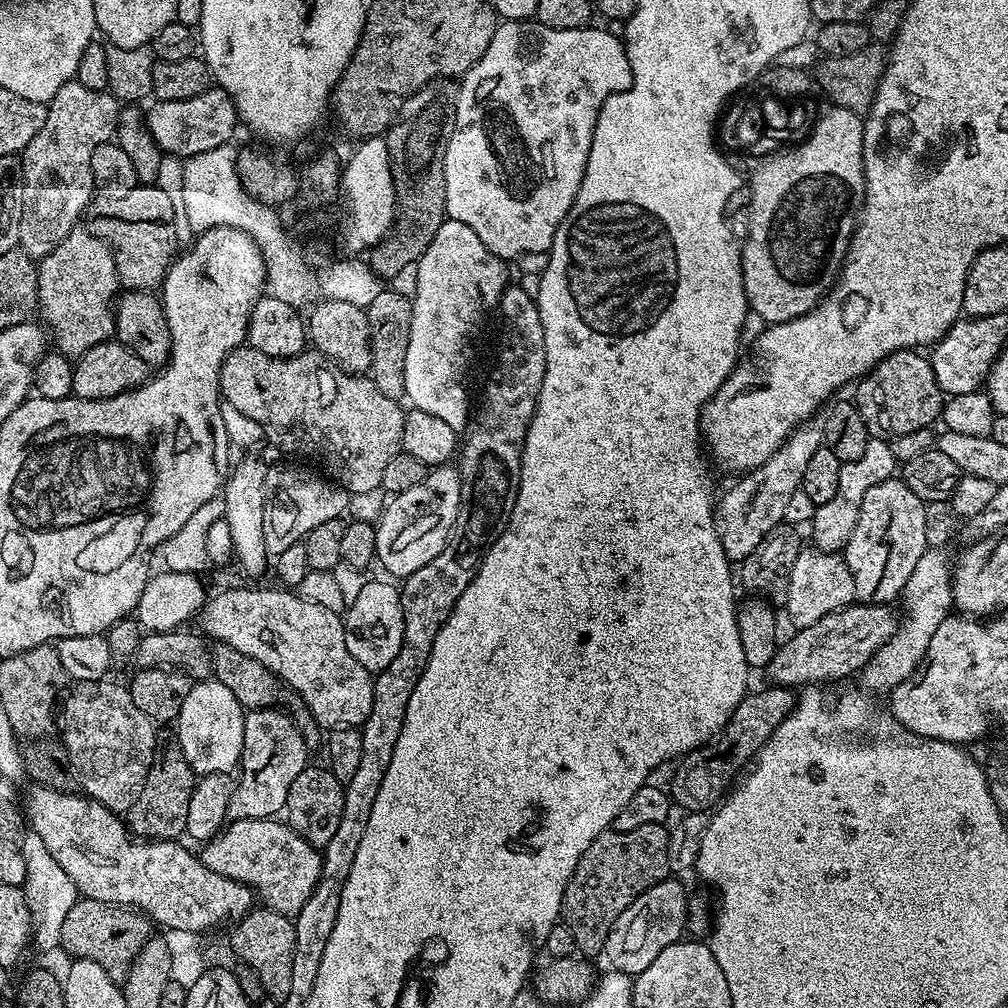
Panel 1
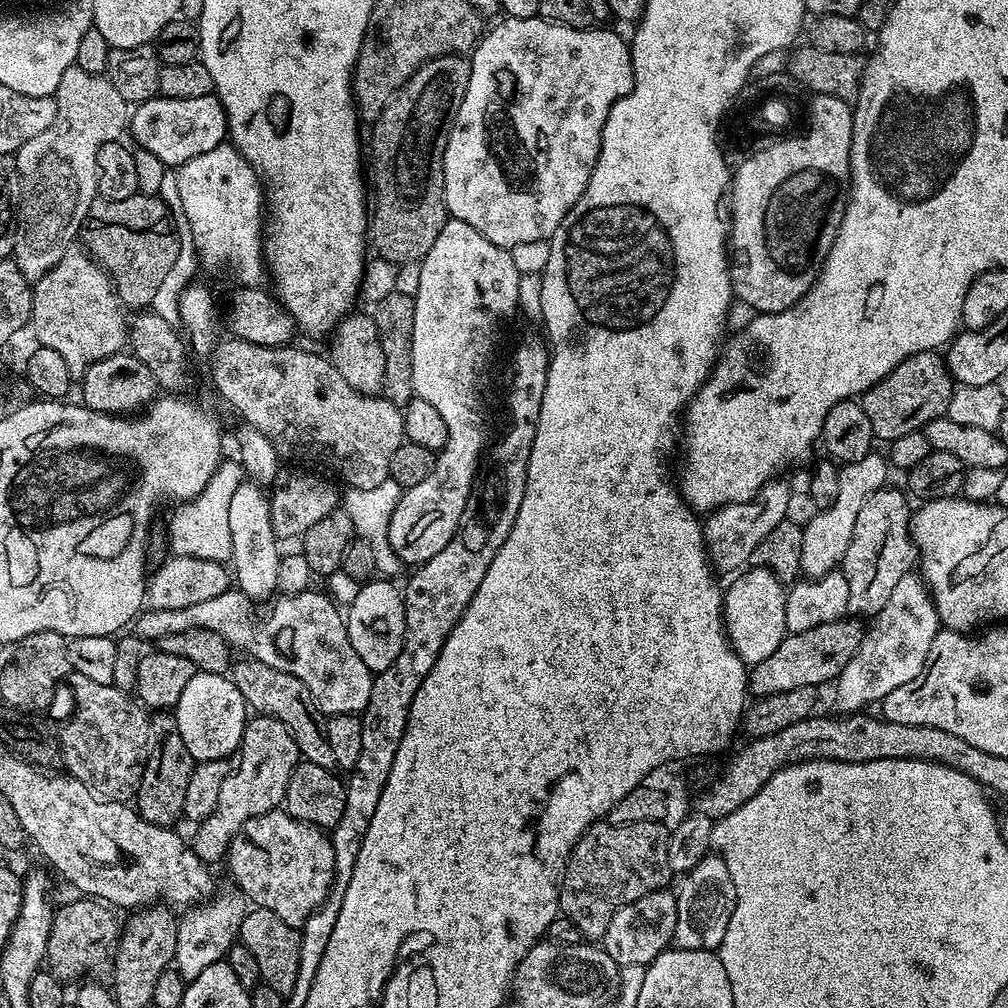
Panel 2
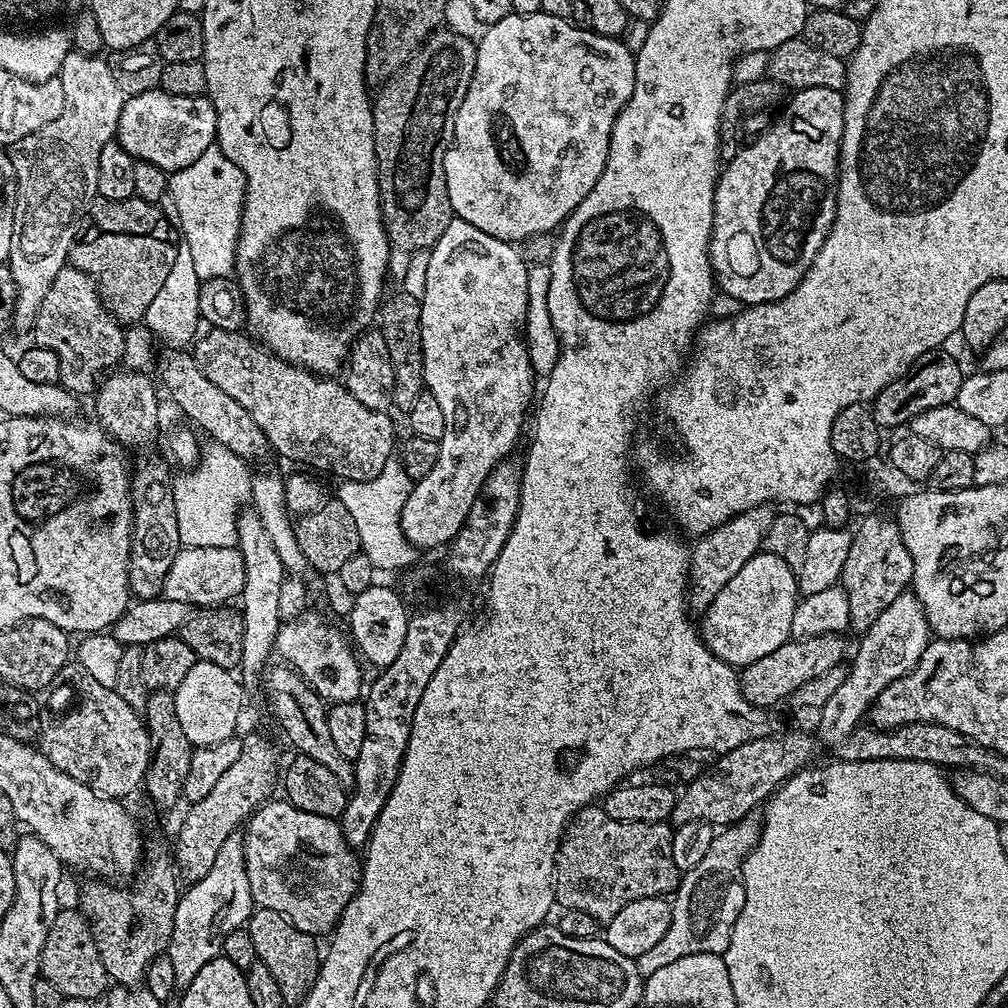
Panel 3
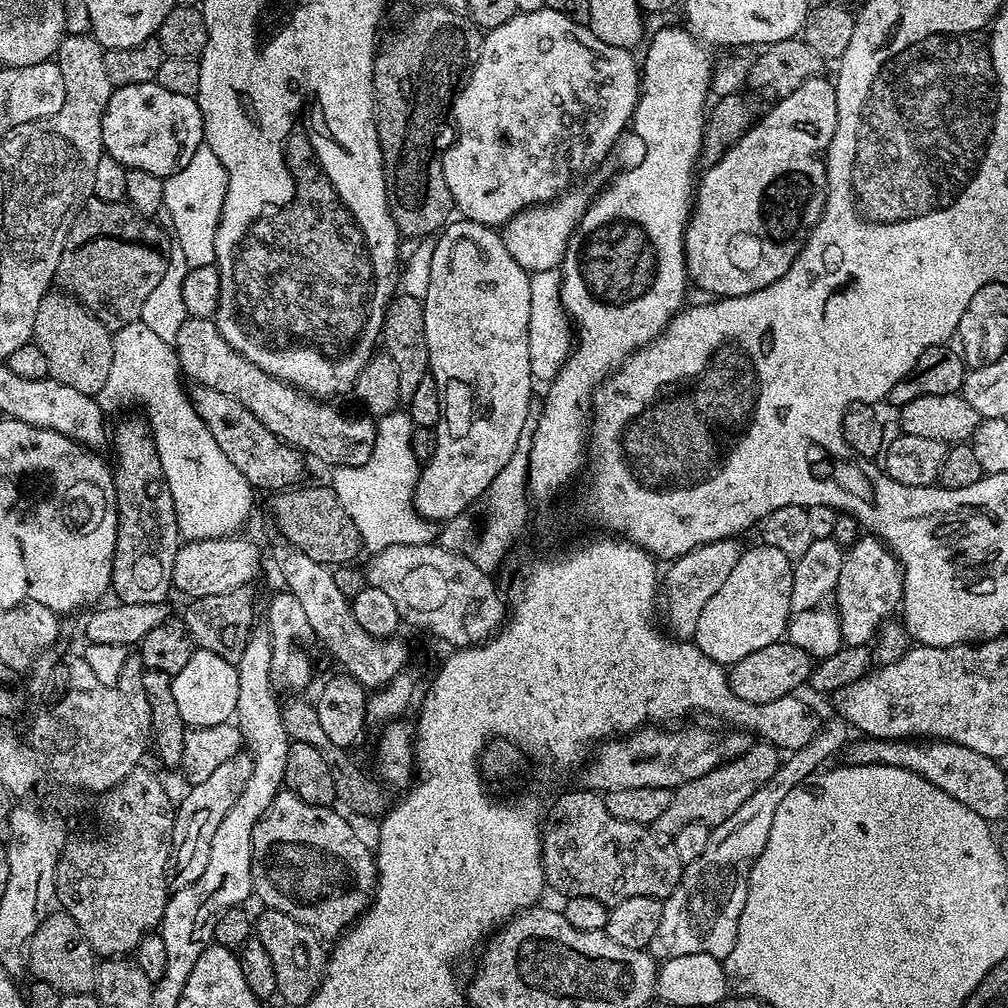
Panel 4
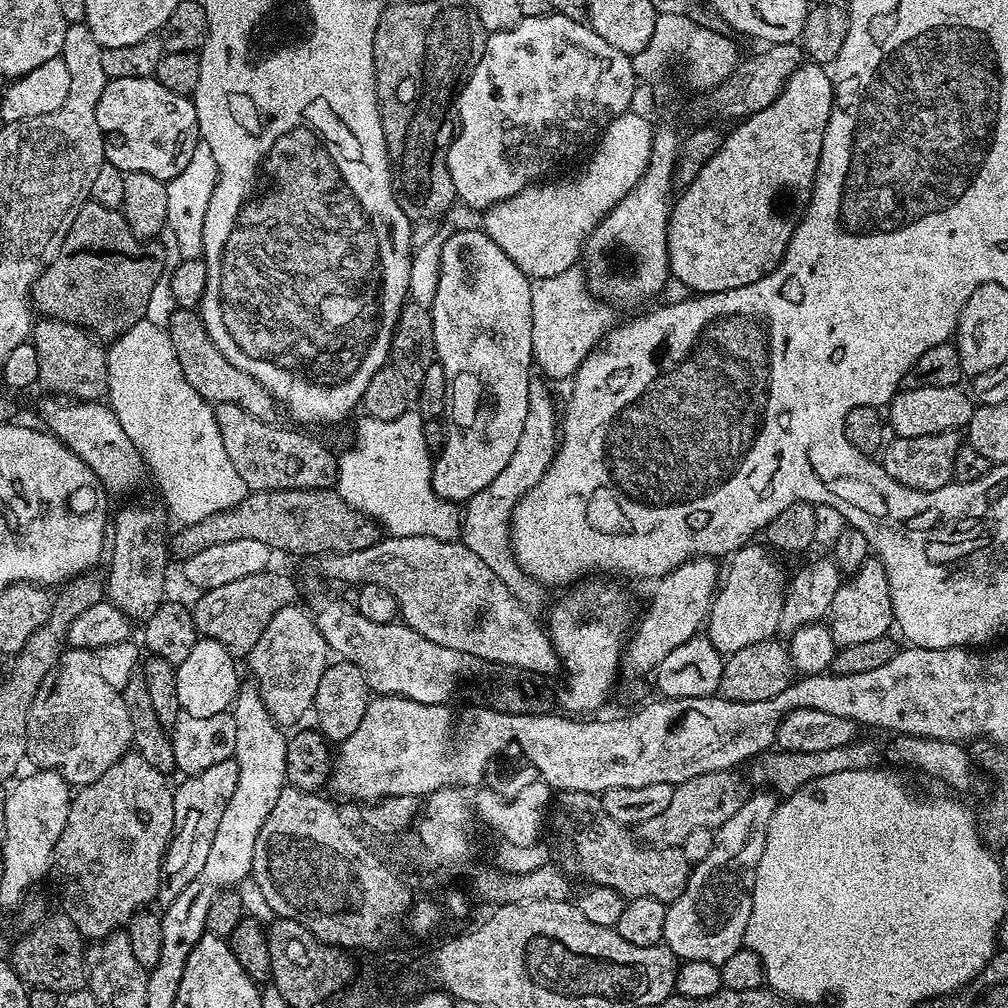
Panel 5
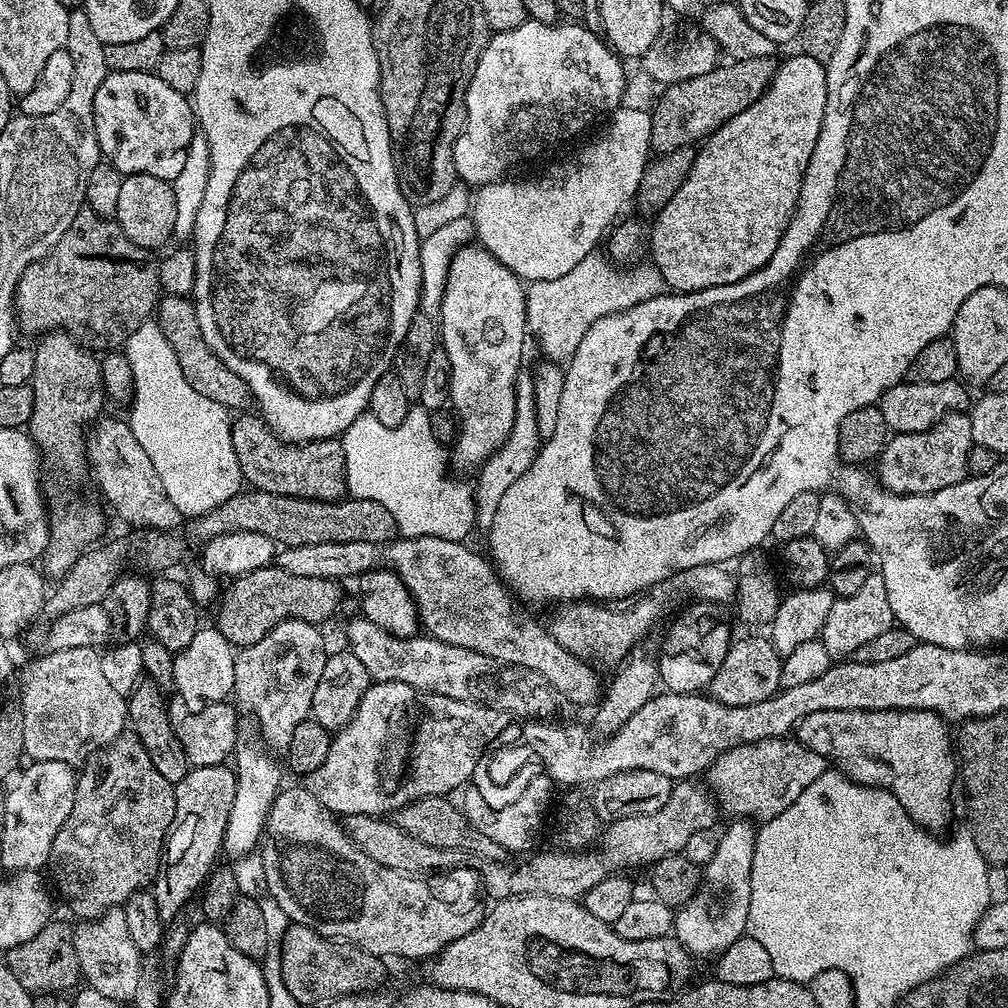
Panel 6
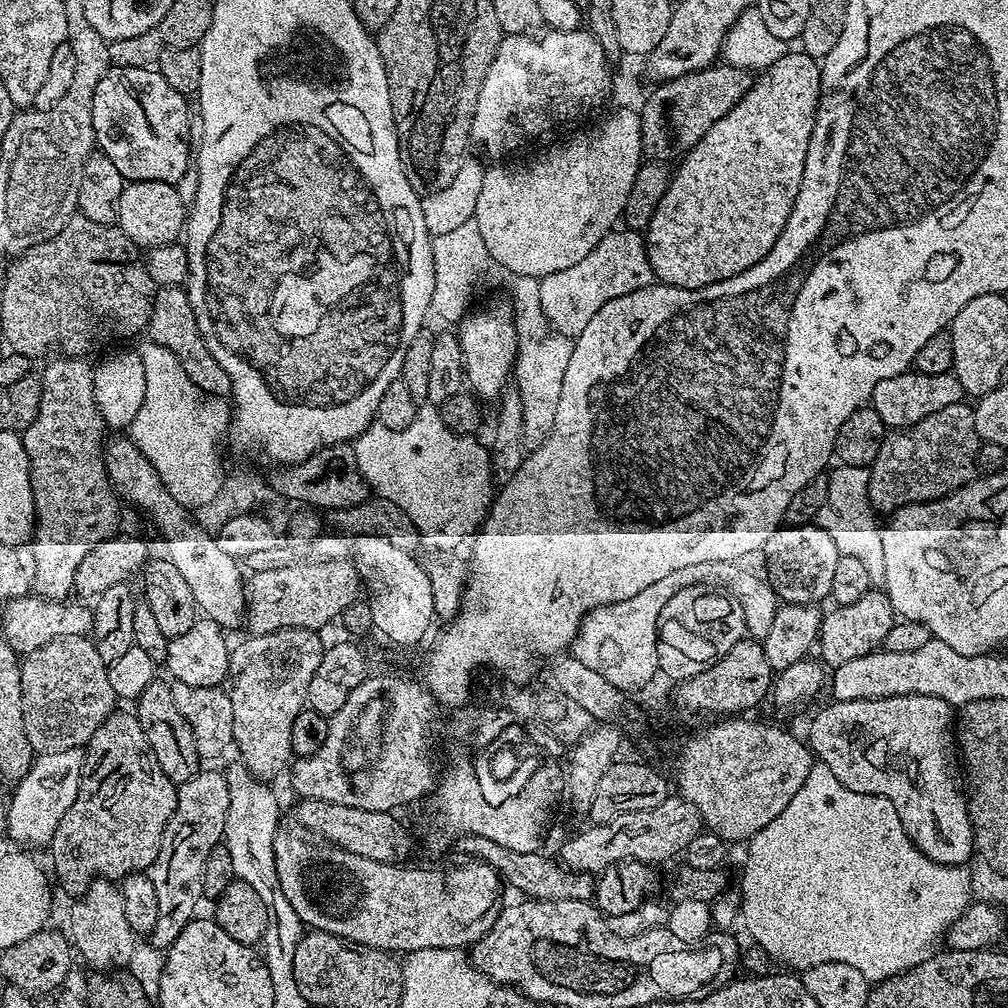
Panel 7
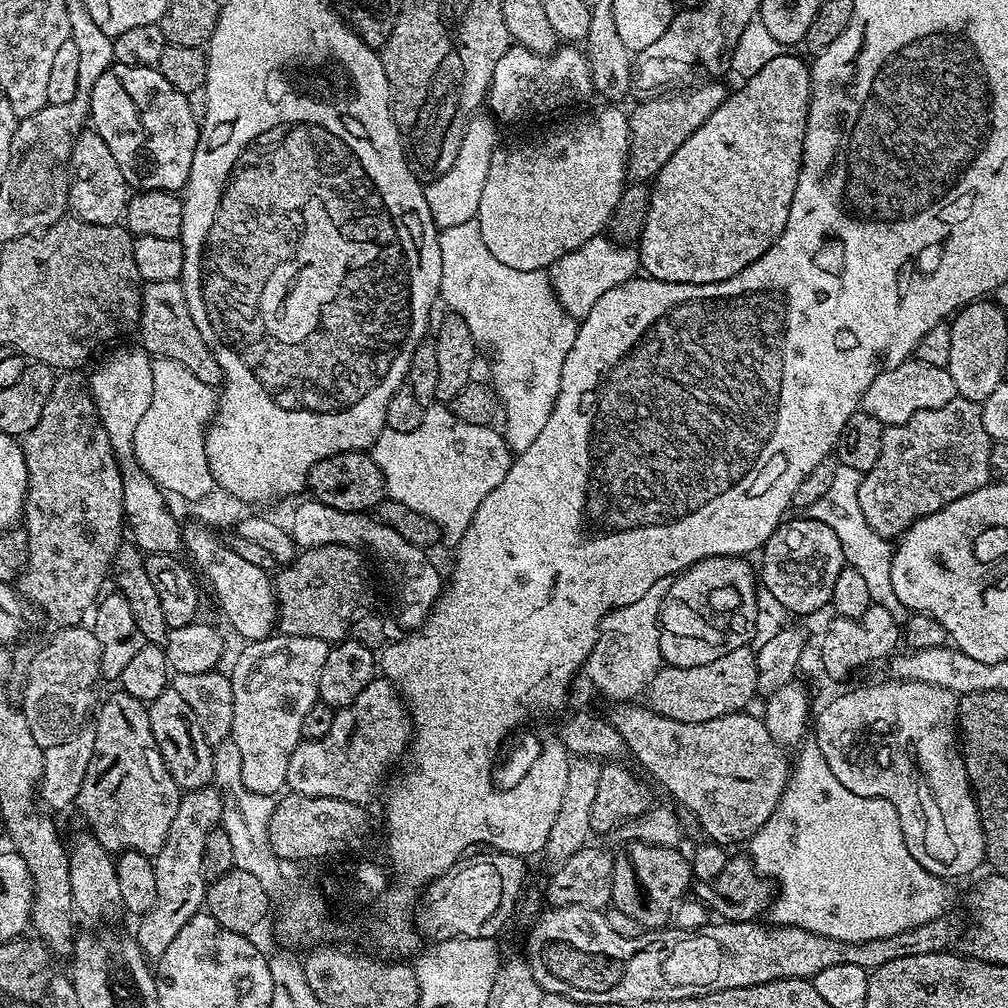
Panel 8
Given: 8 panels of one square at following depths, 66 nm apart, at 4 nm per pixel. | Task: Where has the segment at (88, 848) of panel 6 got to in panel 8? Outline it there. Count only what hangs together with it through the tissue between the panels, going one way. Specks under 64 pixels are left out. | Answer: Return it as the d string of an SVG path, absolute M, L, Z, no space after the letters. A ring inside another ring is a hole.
M116 690L113 696L108 696L105 700L103 697L94 716L94 727L94 755L90 758L90 766L86 766L86 778L82 778L75 807L80 808L85 822L92 827L89 828L91 835L95 836L96 841L109 854L141 852L143 856L155 858L166 842L166 834L170 830L170 822L174 822L174 814L178 814L182 789L176 785L174 778L170 778L166 762L162 762L162 754L150 730L145 701Z

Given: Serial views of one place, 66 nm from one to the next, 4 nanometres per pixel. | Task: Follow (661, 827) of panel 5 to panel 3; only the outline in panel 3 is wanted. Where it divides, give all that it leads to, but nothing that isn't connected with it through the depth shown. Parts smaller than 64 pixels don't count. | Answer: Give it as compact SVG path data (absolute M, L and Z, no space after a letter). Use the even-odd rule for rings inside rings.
M788 732L785 736L773 734L763 736L757 740L746 742L734 750L723 753L716 764L709 772L701 771L692 780L683 785L684 793L681 791L676 798L676 805L670 817L673 825L680 825L688 822L698 822L701 820L713 826L727 826L736 823L737 820L743 820L753 815L752 811L759 809L767 801L768 797L795 772L807 767L816 756L818 744L815 739L812 740L804 732Z

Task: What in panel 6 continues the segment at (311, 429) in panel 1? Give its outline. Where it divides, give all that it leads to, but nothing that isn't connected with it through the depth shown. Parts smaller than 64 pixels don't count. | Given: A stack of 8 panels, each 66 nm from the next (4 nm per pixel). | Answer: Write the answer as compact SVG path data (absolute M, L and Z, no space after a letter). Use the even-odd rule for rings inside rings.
M161 295L159 304L156 305L154 319L159 324L162 334L166 334L166 342L174 350L178 358L178 366L182 366L182 374L186 374L186 382L198 390L198 394L206 394L206 398L214 398L224 408L229 410L244 410L247 404L253 403L252 393L249 392L246 382L210 350L206 338L202 338L202 326L198 326L196 305L187 296Z

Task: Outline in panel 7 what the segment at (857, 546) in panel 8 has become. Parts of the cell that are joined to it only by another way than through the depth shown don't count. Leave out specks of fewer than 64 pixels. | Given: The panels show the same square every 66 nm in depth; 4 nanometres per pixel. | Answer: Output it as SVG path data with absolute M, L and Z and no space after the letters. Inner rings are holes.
M840 464L836 466L836 469L834 468L831 469L828 476L826 502L822 506L820 513L816 515L815 523L820 525L822 530L826 530L826 533L830 534L830 537L834 538L834 543L840 551L841 556L850 555L858 558L872 574L879 573L884 567L884 563L882 562L882 534L880 533L881 525L879 523L876 524L876 519L878 519L877 513L868 500L869 469L859 468L858 466L846 466L845 464Z

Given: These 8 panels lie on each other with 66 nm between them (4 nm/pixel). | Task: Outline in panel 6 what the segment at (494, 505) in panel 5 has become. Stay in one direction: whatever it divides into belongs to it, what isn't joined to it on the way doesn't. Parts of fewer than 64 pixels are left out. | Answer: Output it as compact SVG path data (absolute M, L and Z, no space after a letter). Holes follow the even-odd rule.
M521 367L518 378L515 379L515 418L511 432L494 455L482 464L478 470L478 482L474 484L474 502L476 508L476 524L484 530L491 528L494 516L497 514L498 503L502 502L504 494L514 486L533 464L536 458L542 437L537 426L537 402L534 398L535 373L528 367Z

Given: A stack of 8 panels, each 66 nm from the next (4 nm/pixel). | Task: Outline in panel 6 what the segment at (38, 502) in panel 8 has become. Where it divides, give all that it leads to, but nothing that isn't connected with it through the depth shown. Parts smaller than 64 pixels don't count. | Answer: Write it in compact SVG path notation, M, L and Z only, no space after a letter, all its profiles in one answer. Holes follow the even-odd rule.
M57 330L55 332L45 332L37 340L40 341L37 342L36 346L34 345L34 353L36 356L34 358L34 372L30 381L30 387L32 393L34 394L34 410L32 411L32 417L28 419L26 431L28 435L32 437L33 442L36 443L36 447L41 457L43 457L43 459L47 461L47 463L48 460L50 463L52 463L53 474L56 476L64 476L61 478L61 480L56 480L52 484L52 496L50 492L50 511L48 513L48 549L45 550L42 557L43 571L47 573L49 577L59 578L64 576L70 570L70 566L74 566L74 562L78 559L78 557L80 557L81 552L93 547L93 545L95 545L97 541L101 539L101 537L99 538L99 536L102 535L104 532L105 509L101 507L99 503L97 503L98 505L96 505L94 501L87 500L87 498L84 497L82 493L75 492L75 490L72 489L72 483L74 483L75 480L83 474L83 472L85 475L86 469L88 468L88 458L86 455L86 429L89 427L89 425L93 423L93 421L97 419L97 417L101 415L100 407L103 406L104 402L106 403L106 395L104 391L103 376L100 373L101 361L97 359L97 357L92 357L95 355L93 355L93 353L89 351L89 349L85 348L84 345L79 344L79 342L75 340L75 338L71 336L69 332L63 330Z

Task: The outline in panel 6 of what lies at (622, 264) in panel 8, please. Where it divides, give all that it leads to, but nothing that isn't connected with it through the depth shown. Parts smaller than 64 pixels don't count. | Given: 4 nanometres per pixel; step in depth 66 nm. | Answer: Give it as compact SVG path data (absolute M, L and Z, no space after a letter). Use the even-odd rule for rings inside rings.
M587 255L574 269L554 280L529 283L527 287L527 320L529 333L535 336L541 350L552 362L571 359L590 326L599 318L636 306L661 295L666 288L656 265L646 264L630 270L614 268L605 255Z

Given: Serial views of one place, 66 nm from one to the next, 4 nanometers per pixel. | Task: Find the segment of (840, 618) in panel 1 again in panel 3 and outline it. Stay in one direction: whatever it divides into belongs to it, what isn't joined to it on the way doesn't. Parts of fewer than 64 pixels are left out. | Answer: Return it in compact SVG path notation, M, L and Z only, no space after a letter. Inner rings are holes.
M831 632L825 636L810 636L807 638L791 638L778 649L771 651L770 654L763 655L756 662L750 663L742 668L739 673L740 678L740 695L746 698L746 702L753 709L768 710L771 704L787 701L788 697L794 694L794 690L798 690L798 686L806 686L806 682L810 682L810 678L818 678L822 674L826 674L826 670L832 670L834 666L844 664L844 639L843 635Z

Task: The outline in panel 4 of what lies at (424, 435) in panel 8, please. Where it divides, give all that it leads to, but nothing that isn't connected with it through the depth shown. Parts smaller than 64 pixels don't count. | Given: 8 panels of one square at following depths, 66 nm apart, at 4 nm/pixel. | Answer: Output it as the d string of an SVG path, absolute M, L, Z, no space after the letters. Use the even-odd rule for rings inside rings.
M397 410L379 417L374 450L365 464L356 467L337 465L331 472L330 487L339 505L357 526L360 541L375 554L392 545L424 545L433 543L437 527L416 512L415 493L420 463L413 453L411 436L414 425L407 411Z

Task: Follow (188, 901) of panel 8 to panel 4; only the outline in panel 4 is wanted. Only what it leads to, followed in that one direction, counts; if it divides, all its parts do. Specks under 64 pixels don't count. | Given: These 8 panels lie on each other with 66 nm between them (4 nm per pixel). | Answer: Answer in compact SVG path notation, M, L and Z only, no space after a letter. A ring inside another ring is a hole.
M242 750L234 758L222 762L206 782L191 785L184 796L184 801L179 801L176 809L176 835L174 837L174 855L170 861L170 884L173 889L185 888L198 878L202 878L202 870L206 870L206 862L210 858L210 842L214 842L214 834L218 831L218 826L222 823L222 818L230 814L230 808L238 802L238 796L242 790L246 790L246 782L250 782L250 770L252 769L252 757L247 751Z

